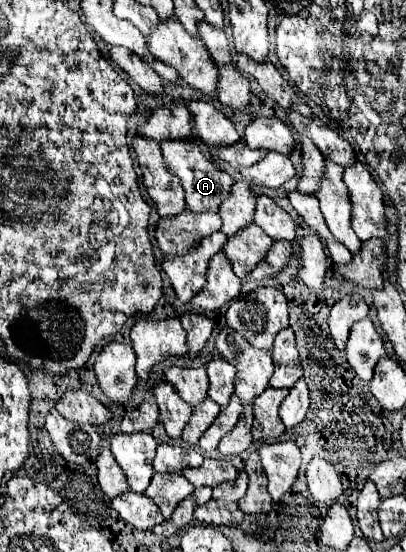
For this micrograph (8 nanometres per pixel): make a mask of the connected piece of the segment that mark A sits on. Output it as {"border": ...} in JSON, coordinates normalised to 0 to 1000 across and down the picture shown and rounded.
{"border":[[[416,254],[397,261],[401,272],[401,286],[411,304],[441,319],[451,341],[456,341],[456,359],[461,359],[461,373],[470,384],[534,384],[539,370],[549,370],[549,362],[564,355],[579,326],[559,315],[544,312],[534,304],[530,293],[520,293],[515,283],[505,283],[495,275],[495,268],[480,261],[480,254]]]}

